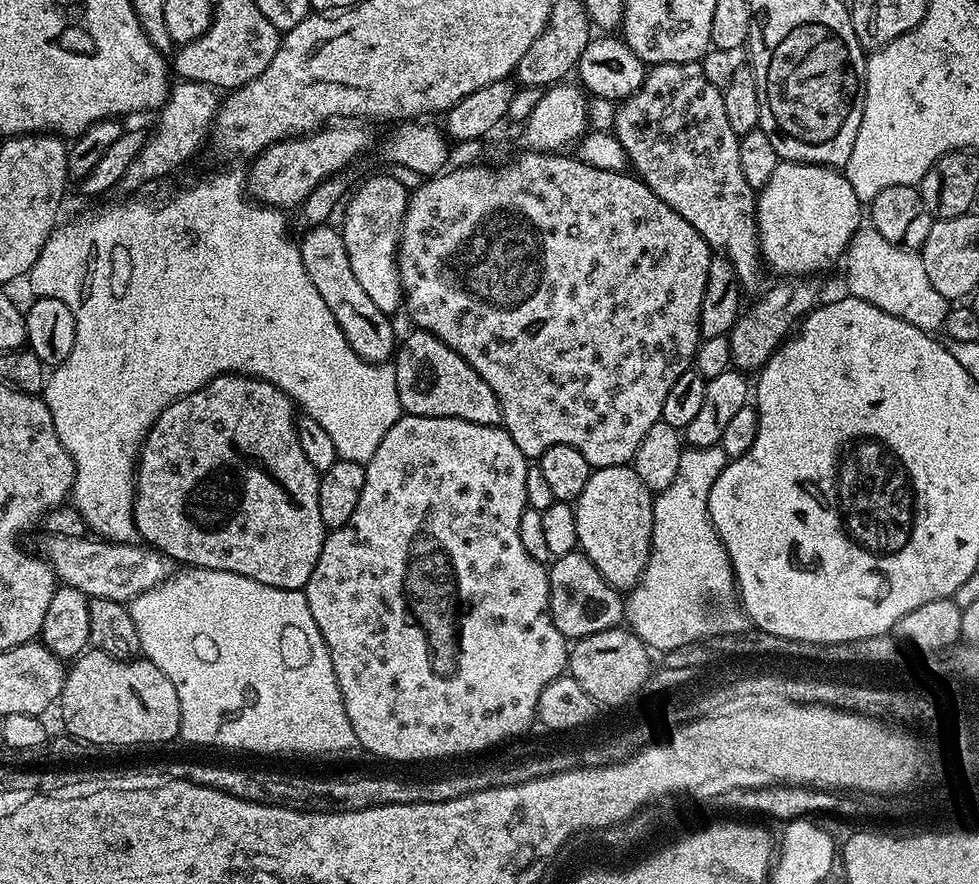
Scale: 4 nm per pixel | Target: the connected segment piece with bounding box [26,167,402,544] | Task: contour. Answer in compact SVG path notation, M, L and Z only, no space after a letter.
M224 168L221 172L214 173L209 180L200 180L197 184L182 189L177 196L170 197L161 208L148 200L136 200L140 198L120 199L124 200L118 201L117 204L104 204L101 208L78 217L73 224L61 223L57 226L42 246L36 265L26 277L26 283L32 287L33 297L58 298L58 302L66 302L66 306L70 306L70 314L74 314L74 350L70 358L66 358L66 362L47 373L42 399L50 410L50 418L54 418L54 430L58 430L58 438L62 446L66 446L76 467L70 500L71 503L76 503L81 518L88 523L87 531L114 544L131 544L137 539L136 523L132 517L132 498L136 461L144 436L152 429L153 422L162 414L162 410L166 410L166 406L182 399L186 394L194 394L194 390L206 386L219 376L254 376L258 380L278 386L292 399L293 405L303 415L314 418L314 422L321 424L326 434L330 434L339 459L365 465L370 458L374 458L378 442L386 438L386 430L390 430L390 426L394 426L394 422L398 422L402 415L396 369L388 362L372 364L369 360L363 360L350 346L350 342L346 342L346 334L342 334L338 322L334 322L330 306L322 302L322 294L318 294L314 282L310 282L310 274L306 274L306 266L302 266L299 243L288 237L288 220L284 217L287 215L281 209L262 204L250 195L245 169Z

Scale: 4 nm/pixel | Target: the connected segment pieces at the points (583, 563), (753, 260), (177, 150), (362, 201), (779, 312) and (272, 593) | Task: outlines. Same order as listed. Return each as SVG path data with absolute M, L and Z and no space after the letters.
M577 550L555 557L548 568L548 585L552 621L569 641L575 642L583 636L618 628L625 623L625 597L598 572L598 566L594 566L584 552Z
M699 63L657 64L649 67L644 85L633 96L619 101L614 134L618 142L622 142L622 150L626 150L631 171L654 194L658 194L666 206L682 214L682 218L686 218L686 222L690 222L690 226L702 234L709 248L732 263L734 274L738 274L740 287L745 293L759 293L765 287L765 269L760 254L760 231L756 225L758 192L750 186L750 182L746 182L746 174L742 174L742 162L738 158L740 137L734 130L730 130L724 93L710 86Z
M185 80L171 85L168 100L159 109L156 129L147 137L142 150L130 162L126 174L120 180L119 191L136 194L143 184L152 184L171 172L176 172L209 139L212 124L216 120L216 110L222 103L217 89L199 84L196 80Z
M372 176L360 189L353 191L347 197L348 209L344 212L344 224L342 223L342 235L346 242L346 254L350 258L350 266L354 270L354 278L358 278L362 290L366 290L374 306L378 310L392 314L396 307L404 304L404 287L400 281L400 272L396 269L396 254L400 246L400 231L404 225L404 215L408 209L409 189L404 189L400 180L392 176Z
M786 278L776 283L780 284L774 285L772 289L769 287L758 298L761 300L741 311L739 318L736 319L736 324L727 335L732 351L732 364L745 374L755 373L764 367L769 356L780 347L782 341L789 335L788 323L791 320L799 321L817 307L816 288L812 285L811 279Z
M188 566L150 591L136 596L130 601L130 611L134 618L134 627L138 629L143 659L158 666L158 670L162 670L162 674L166 674L166 678L174 682L174 690L178 690L181 741L185 740L188 744L213 744L216 748L241 748L244 752L344 752L356 744L354 726L350 726L350 718L338 690L328 647L314 622L314 614L310 614L310 606L303 591L266 586L262 582L254 582L254 578L246 578L233 572Z

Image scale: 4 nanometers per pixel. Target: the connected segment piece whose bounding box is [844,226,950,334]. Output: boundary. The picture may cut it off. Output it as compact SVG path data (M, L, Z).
M862 226L848 244L847 260L844 268L847 295L870 302L870 306L878 306L878 310L894 314L894 318L902 318L902 322L910 322L910 326L923 332L936 334L943 329L950 302L930 286L919 251L898 246L882 238L876 228Z

